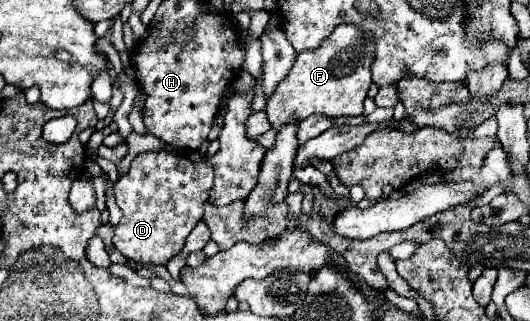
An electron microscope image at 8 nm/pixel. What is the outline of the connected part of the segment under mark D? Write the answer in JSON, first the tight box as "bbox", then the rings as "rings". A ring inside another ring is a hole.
{"bbox":[113,151,213,265],"rings":[[[169,151],[137,155],[131,169],[117,181],[117,205],[123,217],[113,235],[115,249],[141,265],[167,265],[167,261],[183,249],[191,229],[203,219],[211,187],[213,165],[207,157],[191,161]]]}

